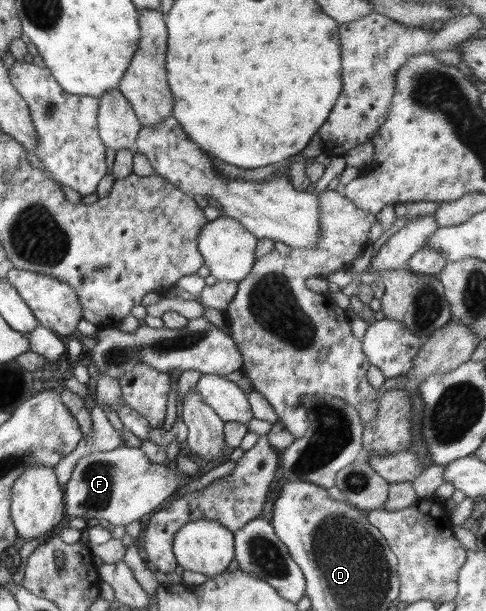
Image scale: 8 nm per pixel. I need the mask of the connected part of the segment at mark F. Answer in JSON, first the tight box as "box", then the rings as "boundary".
{"box":[64,444,189,526],"boundary":[[[125,444],[107,452],[92,452],[79,459],[71,478],[64,486],[65,514],[69,518],[84,518],[89,522],[92,519],[105,520],[111,526],[141,523],[143,516],[155,513],[161,503],[189,479],[187,474],[179,472],[176,467],[176,464],[169,462],[155,464],[139,447],[126,447]]]}

